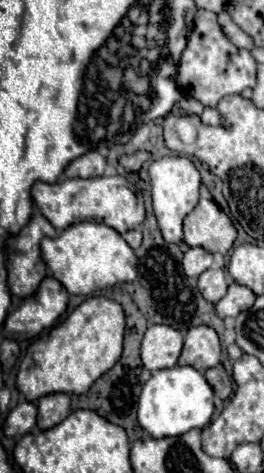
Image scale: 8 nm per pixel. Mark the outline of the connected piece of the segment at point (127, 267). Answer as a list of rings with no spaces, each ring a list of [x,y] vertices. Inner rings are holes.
[[[86,221],[70,225],[58,237],[44,237],[40,251],[48,271],[72,295],[90,295],[96,289],[136,279],[136,255],[132,247],[120,237],[118,231],[102,223]]]

